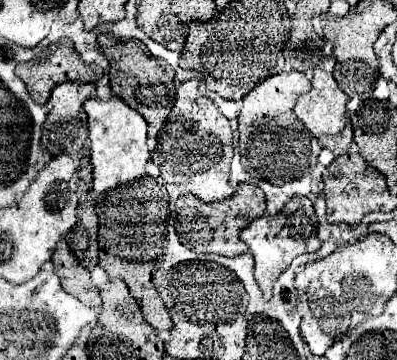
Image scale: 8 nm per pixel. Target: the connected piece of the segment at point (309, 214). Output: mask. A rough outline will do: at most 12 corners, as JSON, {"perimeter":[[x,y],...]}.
{"perimeter":[[311,200],[285,218],[261,216],[241,232],[269,300],[275,280],[317,252]]}

